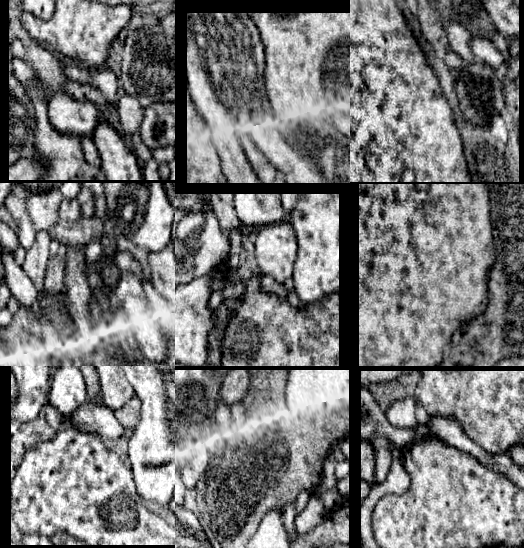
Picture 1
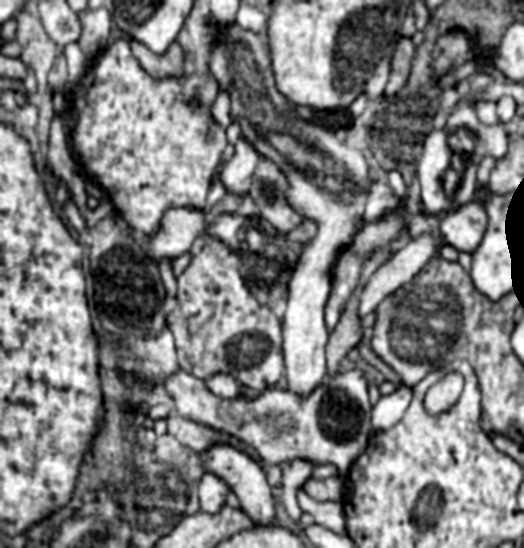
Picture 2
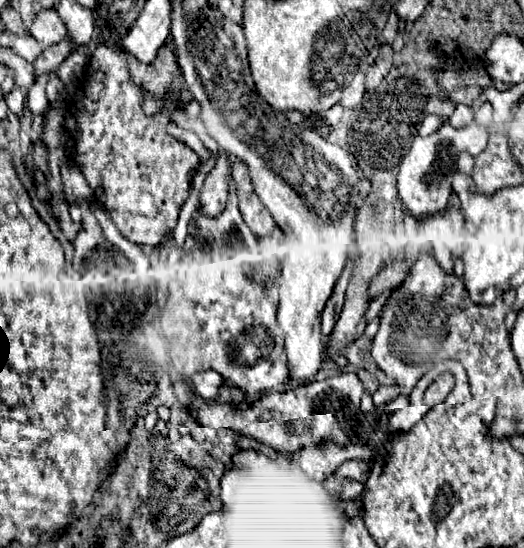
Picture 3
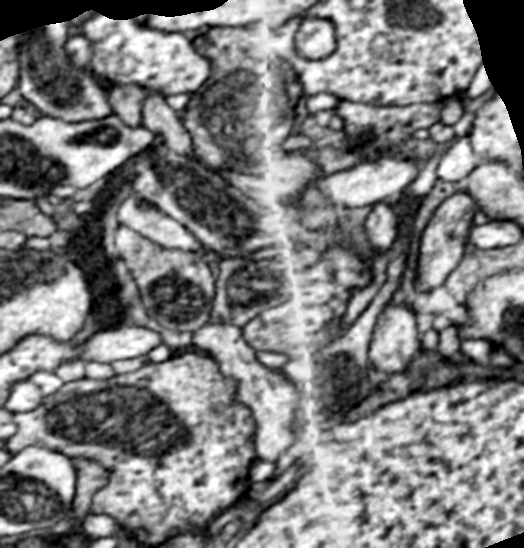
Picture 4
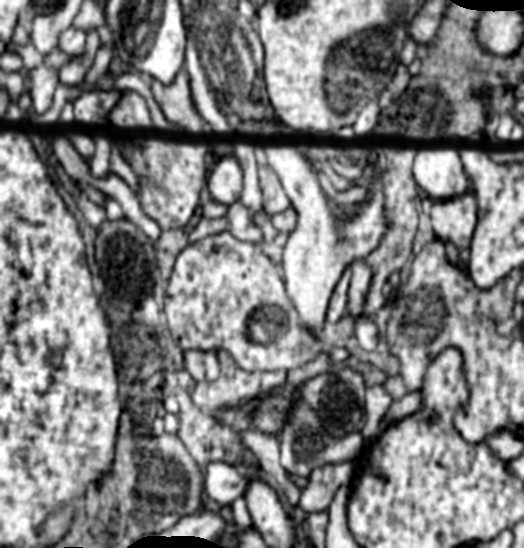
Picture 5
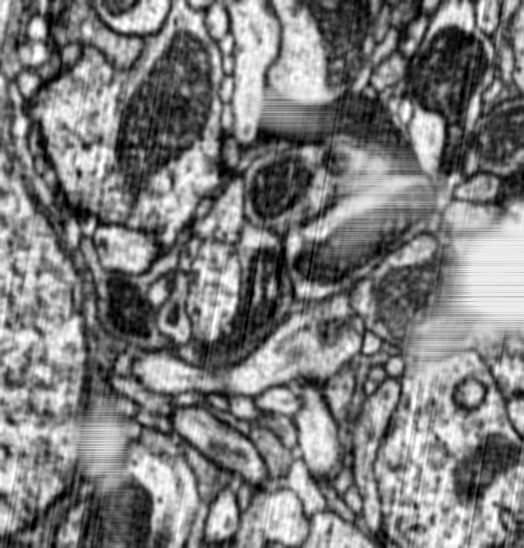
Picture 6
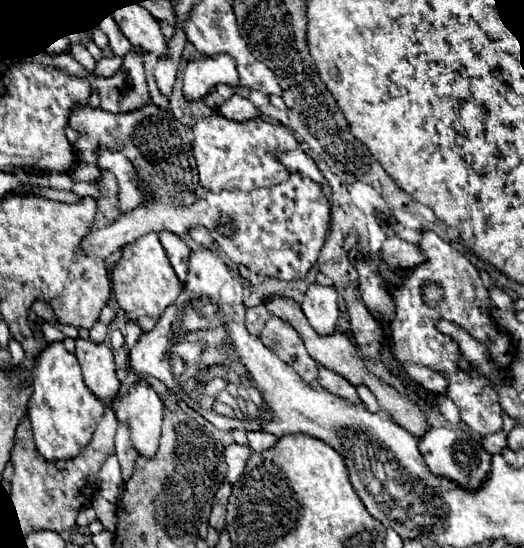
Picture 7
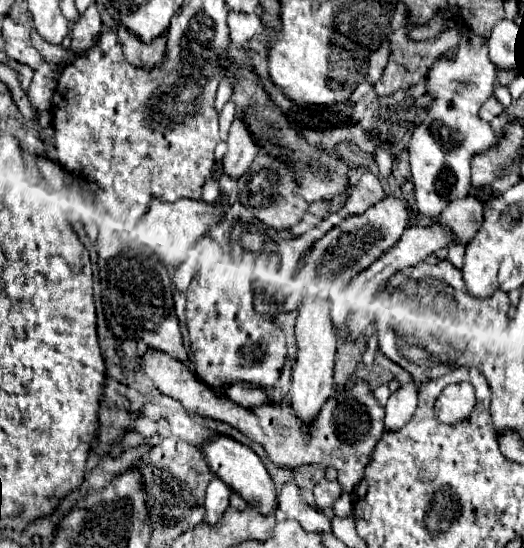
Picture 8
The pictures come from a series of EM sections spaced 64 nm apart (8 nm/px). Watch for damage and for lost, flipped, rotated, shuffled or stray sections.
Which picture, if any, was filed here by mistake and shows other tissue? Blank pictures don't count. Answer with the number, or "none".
none

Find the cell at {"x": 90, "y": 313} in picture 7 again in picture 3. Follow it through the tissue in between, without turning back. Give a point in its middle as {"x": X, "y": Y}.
{"x": 416, "y": 331}

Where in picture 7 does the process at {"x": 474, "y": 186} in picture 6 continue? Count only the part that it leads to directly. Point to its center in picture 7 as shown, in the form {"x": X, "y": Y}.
{"x": 98, "y": 372}

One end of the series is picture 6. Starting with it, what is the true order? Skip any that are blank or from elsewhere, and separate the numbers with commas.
6, 4, 8, 2, 3, 5, 1, 7

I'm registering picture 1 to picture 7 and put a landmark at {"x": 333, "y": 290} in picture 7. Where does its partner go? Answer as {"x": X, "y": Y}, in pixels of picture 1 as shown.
{"x": 47, "y": 409}

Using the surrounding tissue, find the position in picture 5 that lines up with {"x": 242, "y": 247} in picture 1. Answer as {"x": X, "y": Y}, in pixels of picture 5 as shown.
{"x": 418, "y": 223}

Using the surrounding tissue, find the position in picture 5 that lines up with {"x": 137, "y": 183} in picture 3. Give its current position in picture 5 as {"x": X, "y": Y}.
{"x": 155, "y": 159}

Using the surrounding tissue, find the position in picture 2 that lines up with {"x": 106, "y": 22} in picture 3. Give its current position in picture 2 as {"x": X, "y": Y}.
{"x": 124, "y": 20}

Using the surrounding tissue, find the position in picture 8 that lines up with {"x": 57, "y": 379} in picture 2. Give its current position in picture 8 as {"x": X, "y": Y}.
{"x": 66, "y": 382}

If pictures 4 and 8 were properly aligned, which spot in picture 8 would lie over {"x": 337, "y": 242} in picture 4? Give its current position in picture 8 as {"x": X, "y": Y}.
{"x": 264, "y": 356}

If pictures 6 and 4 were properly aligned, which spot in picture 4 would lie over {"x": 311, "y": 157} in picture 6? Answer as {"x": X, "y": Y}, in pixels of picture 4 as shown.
{"x": 137, "y": 270}

